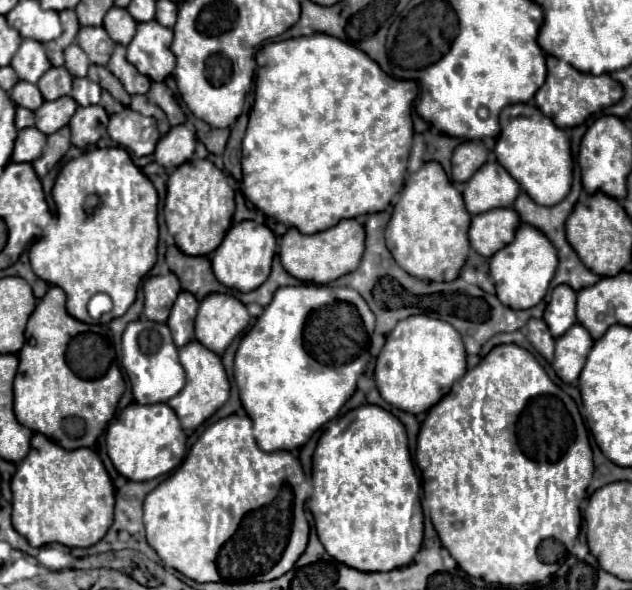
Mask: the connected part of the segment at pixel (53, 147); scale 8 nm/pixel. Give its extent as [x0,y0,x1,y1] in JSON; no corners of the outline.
[33,126,71,178]

